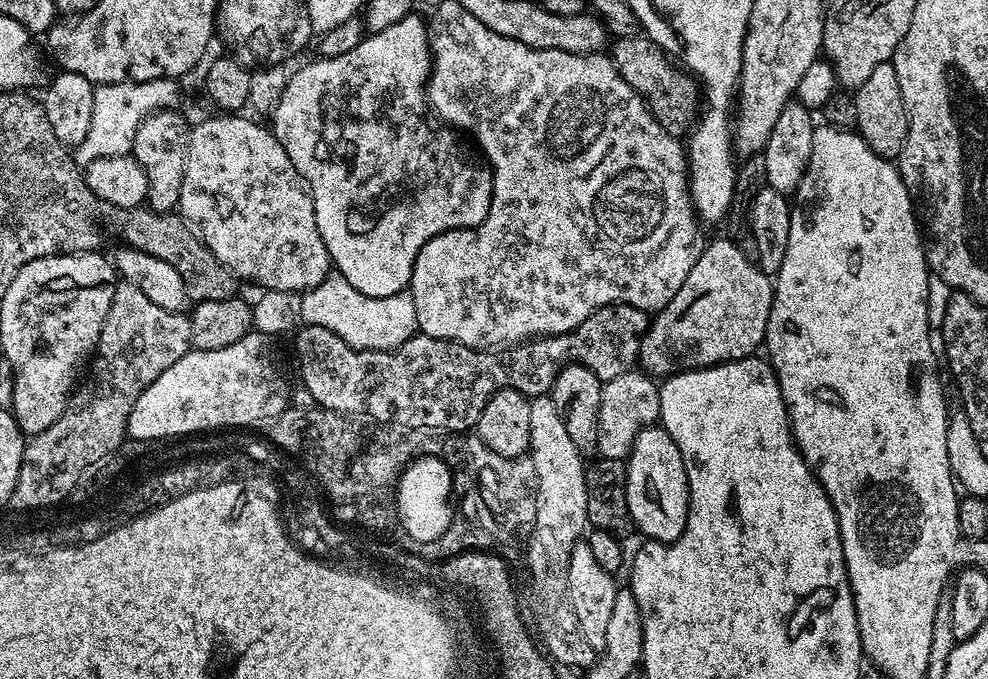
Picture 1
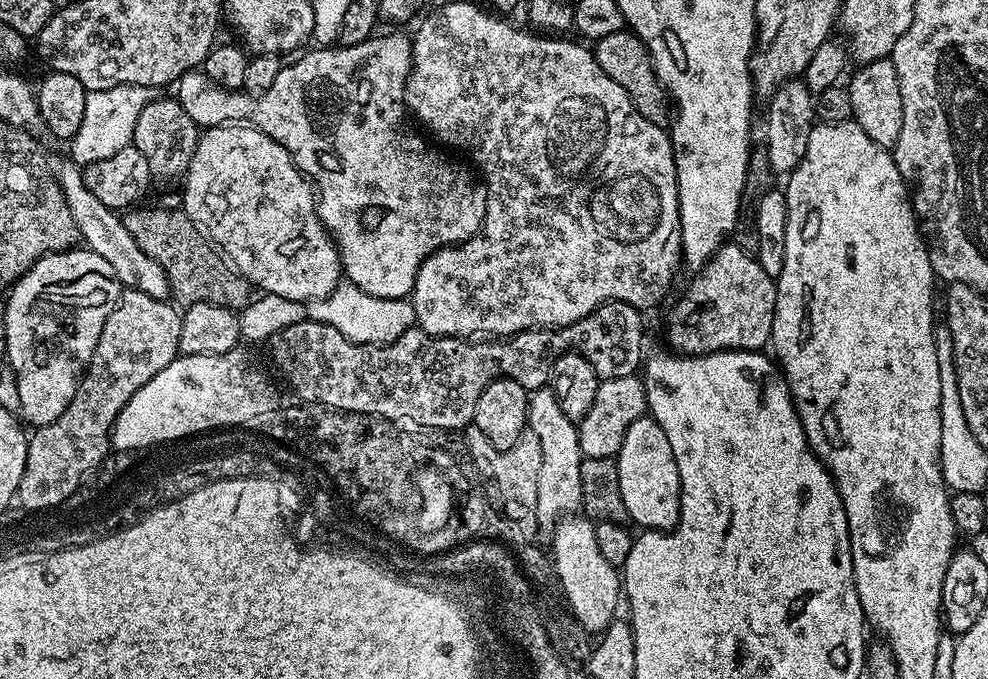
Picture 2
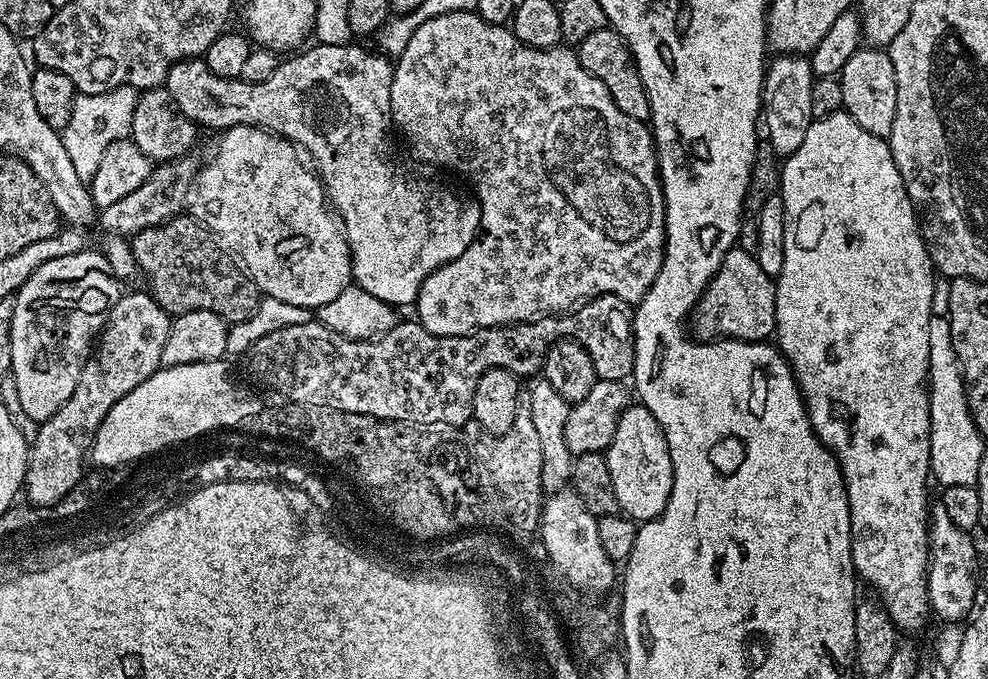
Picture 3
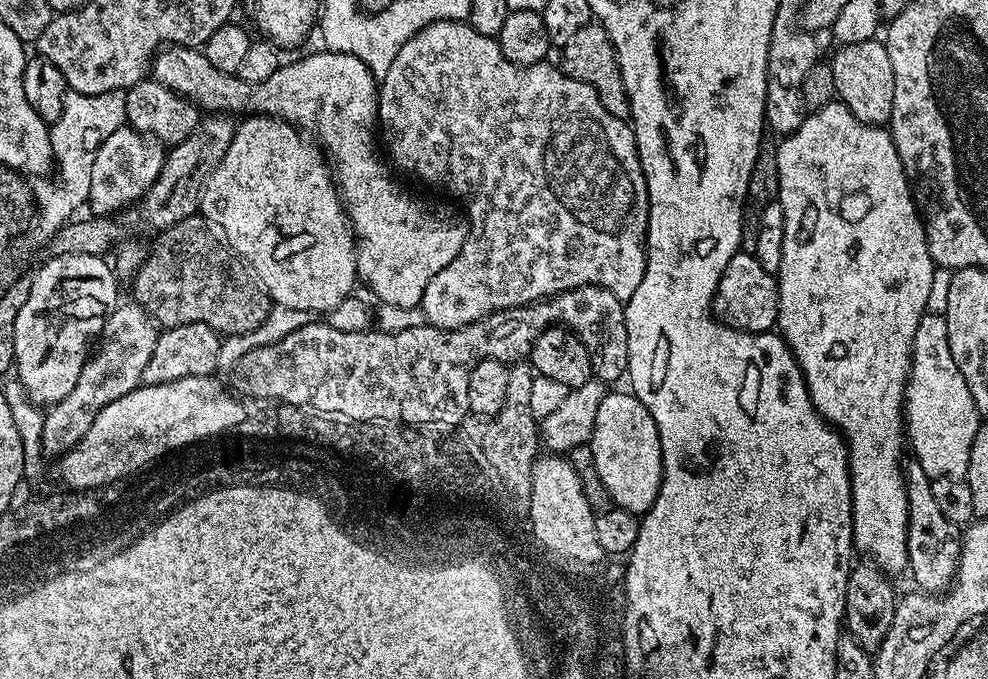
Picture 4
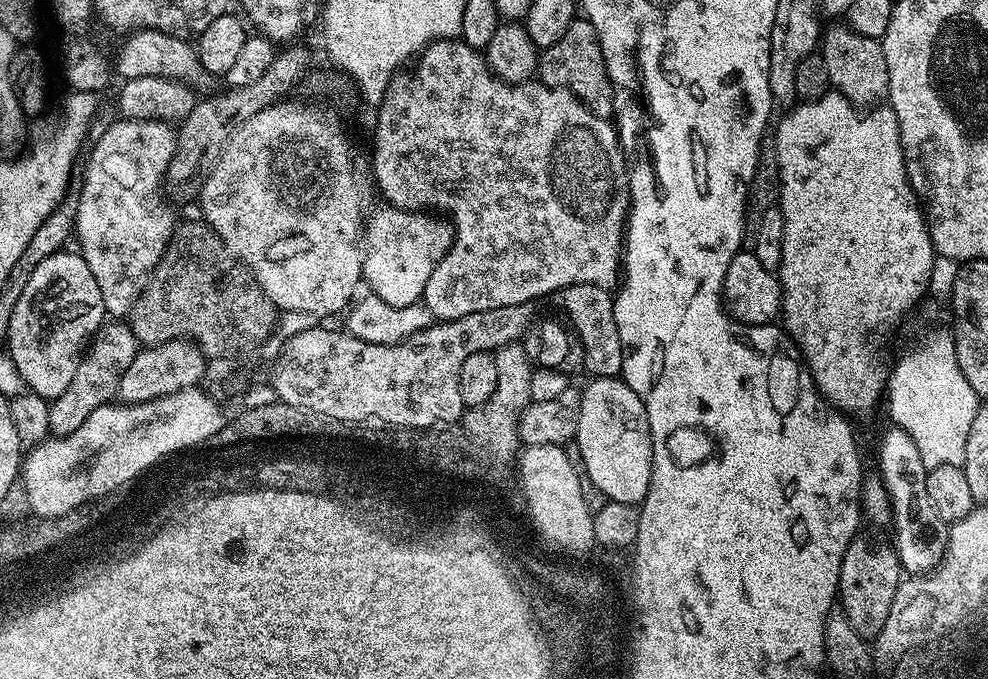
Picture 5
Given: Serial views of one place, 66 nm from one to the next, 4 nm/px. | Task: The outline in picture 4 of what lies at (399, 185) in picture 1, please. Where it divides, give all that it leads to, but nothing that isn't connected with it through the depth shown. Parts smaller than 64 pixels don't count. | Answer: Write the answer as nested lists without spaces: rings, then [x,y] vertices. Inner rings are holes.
[[[161,47],[152,61],[150,72],[159,84],[195,102],[205,113],[244,112],[240,114],[275,116],[277,120],[294,124],[314,138],[315,143],[320,145],[327,159],[334,165],[334,179],[356,237],[356,271],[362,284],[377,296],[377,301],[403,308],[417,307],[430,278],[434,278],[438,270],[446,270],[446,266],[450,266],[450,262],[458,258],[458,250],[462,250],[468,237],[467,219],[463,215],[455,216],[444,208],[436,208],[431,212],[418,197],[403,192],[392,181],[391,174],[384,169],[385,161],[382,156],[380,161],[380,156],[376,153],[380,110],[377,77],[372,75],[366,62],[362,62],[362,58],[354,58],[354,54],[319,51],[312,52],[305,60],[296,60],[293,64],[281,63],[278,71],[270,74],[266,82],[257,84],[242,82],[242,78],[233,73],[210,66],[200,48]]]

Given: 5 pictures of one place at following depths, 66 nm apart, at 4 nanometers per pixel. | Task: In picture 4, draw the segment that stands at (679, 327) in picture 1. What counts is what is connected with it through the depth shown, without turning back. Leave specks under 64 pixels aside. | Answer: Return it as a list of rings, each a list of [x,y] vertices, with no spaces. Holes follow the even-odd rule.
[[[738,251],[732,255],[712,299],[712,314],[722,324],[744,332],[771,332],[780,319],[780,290],[773,273],[762,270],[751,252]]]

